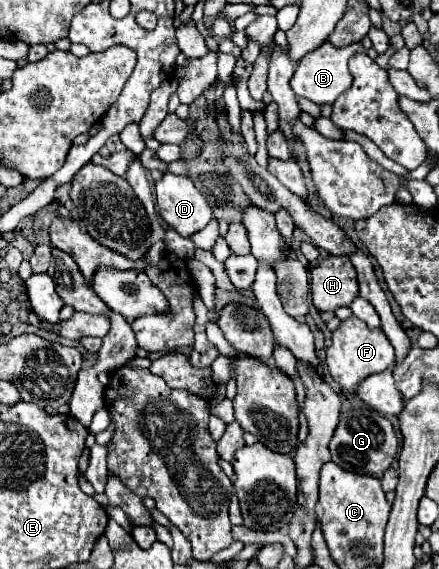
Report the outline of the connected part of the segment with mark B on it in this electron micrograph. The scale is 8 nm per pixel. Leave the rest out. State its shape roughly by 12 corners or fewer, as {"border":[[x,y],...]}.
{"border":[[324,43],[302,57],[296,95],[334,103],[352,85],[348,59],[360,45]]}

